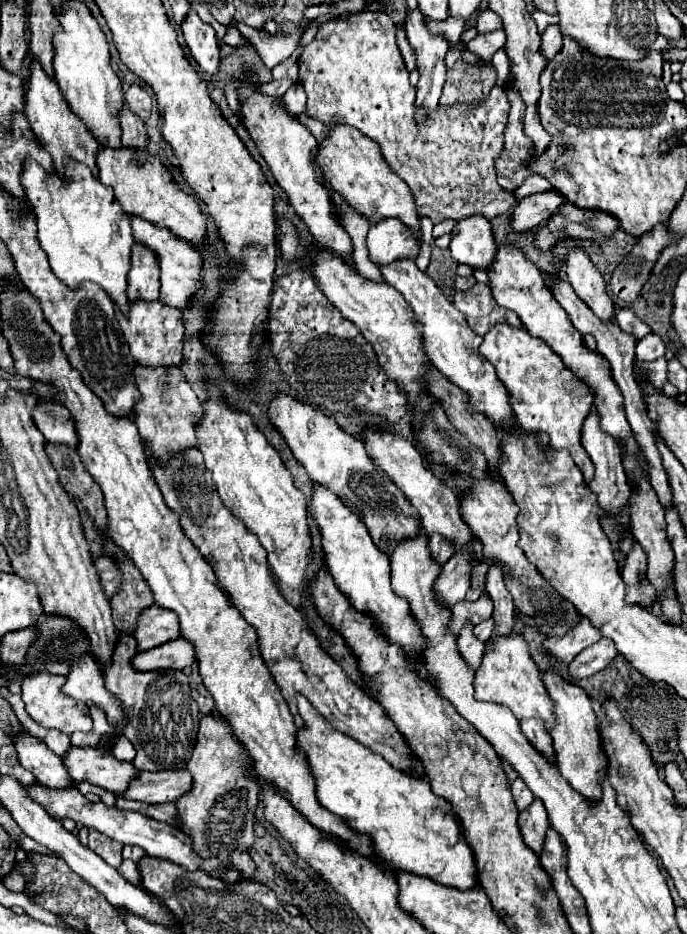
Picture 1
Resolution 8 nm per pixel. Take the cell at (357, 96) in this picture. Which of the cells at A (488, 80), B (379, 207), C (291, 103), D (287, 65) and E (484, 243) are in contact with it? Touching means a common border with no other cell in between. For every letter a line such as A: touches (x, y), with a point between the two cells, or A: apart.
A: touches (467, 104)
B: touches (385, 160)
C: touches (305, 94)
D: touches (297, 71)
E: touches (474, 214)

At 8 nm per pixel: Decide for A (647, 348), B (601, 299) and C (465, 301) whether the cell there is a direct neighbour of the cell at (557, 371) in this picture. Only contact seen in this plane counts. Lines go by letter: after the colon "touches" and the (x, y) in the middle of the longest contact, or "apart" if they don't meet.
A: apart
B: apart
C: touches (502, 323)

